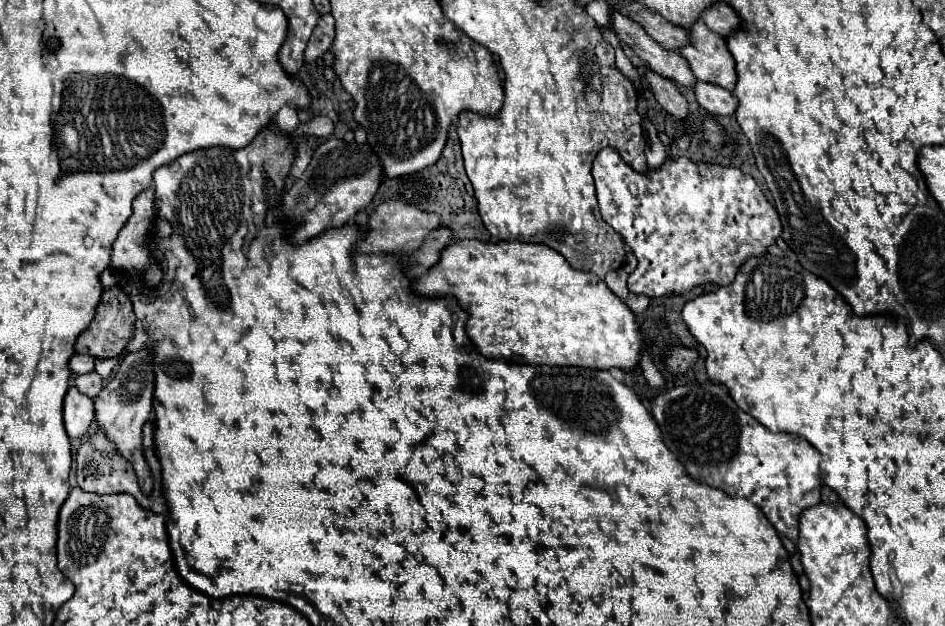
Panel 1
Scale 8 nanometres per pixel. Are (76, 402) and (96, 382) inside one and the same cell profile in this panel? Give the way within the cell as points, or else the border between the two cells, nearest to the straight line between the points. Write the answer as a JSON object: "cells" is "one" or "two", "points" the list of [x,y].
{"cells":"two","points":[[71,385],[75,386],[83,395],[86,395],[87,397],[90,397],[93,400]]}

